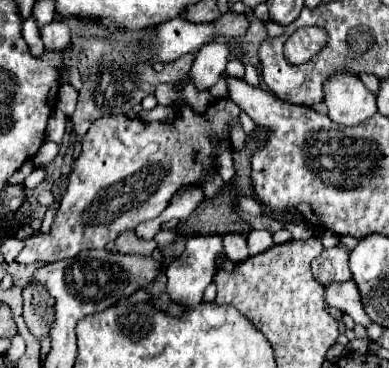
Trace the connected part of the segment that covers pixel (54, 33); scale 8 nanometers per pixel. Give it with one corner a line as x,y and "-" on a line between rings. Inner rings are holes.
53,20
41,30
41,40
49,52
61,52
71,42
71,32
65,20

